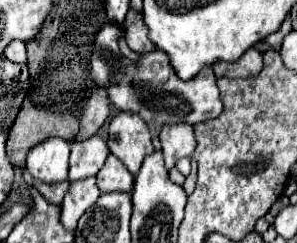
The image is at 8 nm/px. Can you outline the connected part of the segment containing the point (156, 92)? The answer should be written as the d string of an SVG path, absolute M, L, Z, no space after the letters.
M107 23L105 27L101 27L101 31L95 37L91 53L91 69L93 69L91 77L95 85L105 89L113 107L117 107L123 113L135 113L145 123L159 123L159 125L171 125L177 121L195 125L219 117L223 105L219 99L219 89L211 67L207 69L203 67L193 79L183 81L177 77L175 69L171 69L171 63L163 61L169 57L159 49L139 55L139 61L133 63L119 49L119 29L121 27L115 23Z

